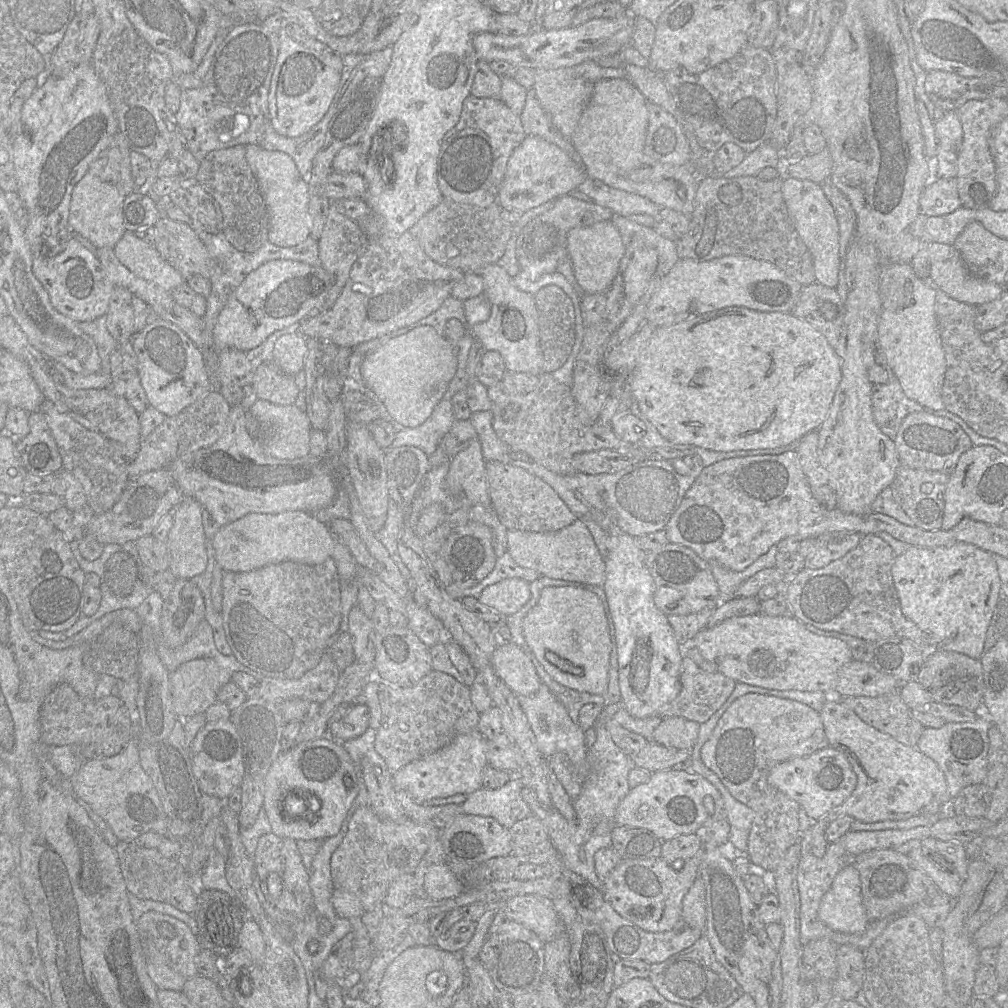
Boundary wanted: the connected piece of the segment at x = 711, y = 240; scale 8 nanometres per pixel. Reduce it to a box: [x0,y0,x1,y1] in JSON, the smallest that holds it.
[676,176,815,286]

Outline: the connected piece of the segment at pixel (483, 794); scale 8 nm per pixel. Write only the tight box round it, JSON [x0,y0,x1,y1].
[461,773,534,829]

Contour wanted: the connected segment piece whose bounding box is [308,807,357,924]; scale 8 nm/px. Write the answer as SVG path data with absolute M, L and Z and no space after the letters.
M351 807L346 819L342 823L340 832L322 841L322 844L314 856L309 873L309 886L313 895L314 909L319 916L327 918L333 924L338 917L331 898L335 889L331 876L330 859L335 850L339 847L347 832L349 821L357 807Z

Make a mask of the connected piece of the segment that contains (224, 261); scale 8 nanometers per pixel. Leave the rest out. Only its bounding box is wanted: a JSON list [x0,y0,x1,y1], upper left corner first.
[189,201,320,351]

